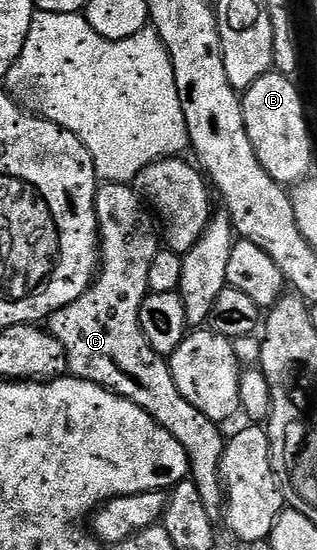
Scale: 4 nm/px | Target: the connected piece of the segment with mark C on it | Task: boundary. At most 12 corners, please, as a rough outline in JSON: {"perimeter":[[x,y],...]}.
{"perimeter":[[131,184],[95,193],[99,267],[49,318],[70,375],[141,406],[225,512],[216,421],[141,330],[161,251]]}

